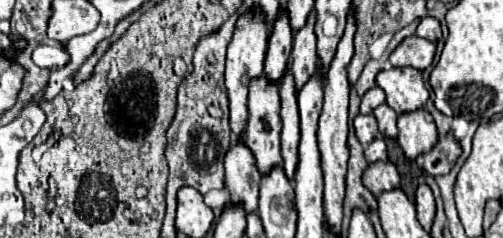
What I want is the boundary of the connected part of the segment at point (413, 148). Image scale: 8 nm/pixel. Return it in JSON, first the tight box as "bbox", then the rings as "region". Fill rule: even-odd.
{"bbox":[397,108,437,158],"region":[[[425,108],[413,110],[411,114],[401,114],[397,118],[397,128],[397,142],[401,144],[407,158],[417,158],[419,154],[429,152],[437,142],[433,116]]]}

